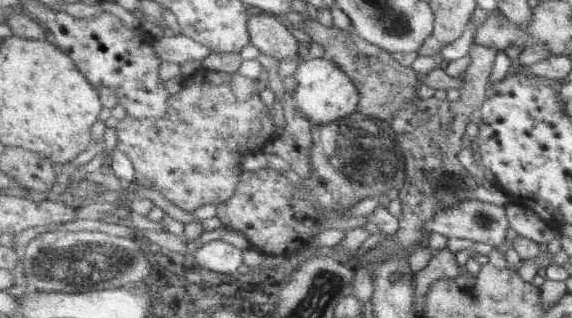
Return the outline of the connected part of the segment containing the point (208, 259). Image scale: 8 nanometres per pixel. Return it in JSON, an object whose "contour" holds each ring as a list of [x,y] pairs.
{"contour":[[[226,239],[213,240],[203,246],[192,256],[198,269],[206,268],[221,273],[238,275],[245,265],[243,249],[228,243]]]}

